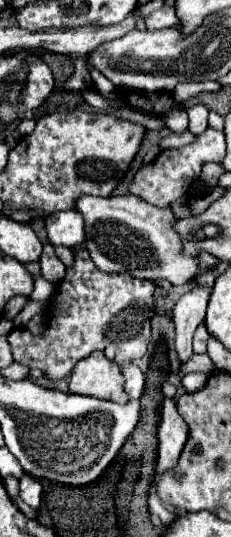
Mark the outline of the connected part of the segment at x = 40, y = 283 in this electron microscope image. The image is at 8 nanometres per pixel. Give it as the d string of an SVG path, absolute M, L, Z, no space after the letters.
M39 277L33 293L29 295L29 299L33 299L33 301L45 301L45 299L51 297L51 293L53 293L53 285L49 281L45 281L43 277Z

